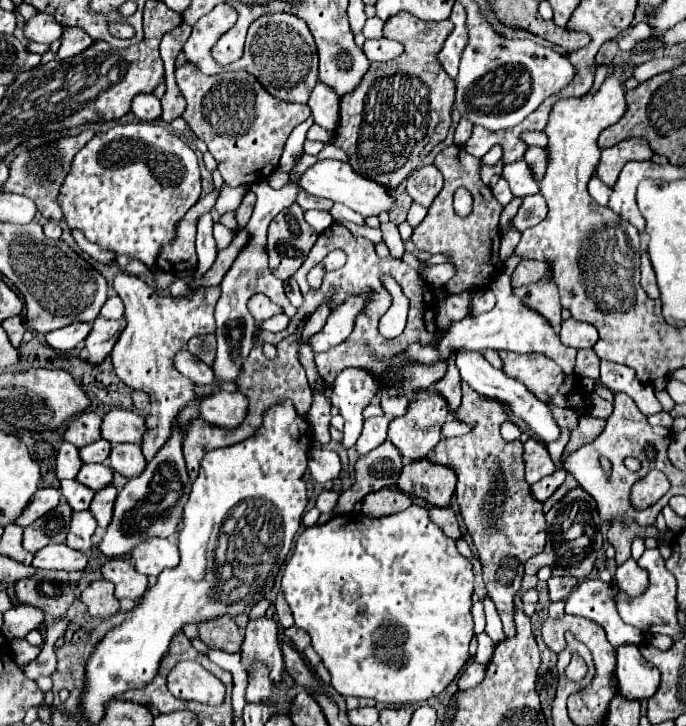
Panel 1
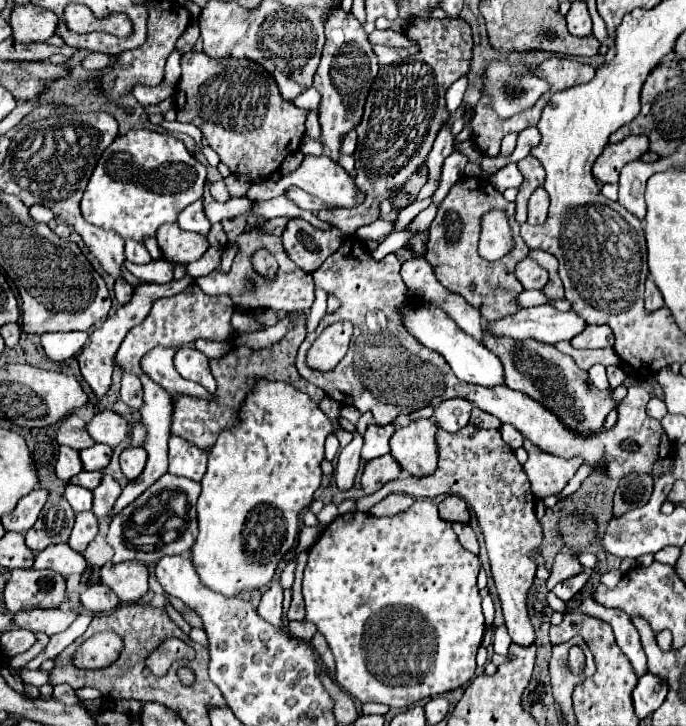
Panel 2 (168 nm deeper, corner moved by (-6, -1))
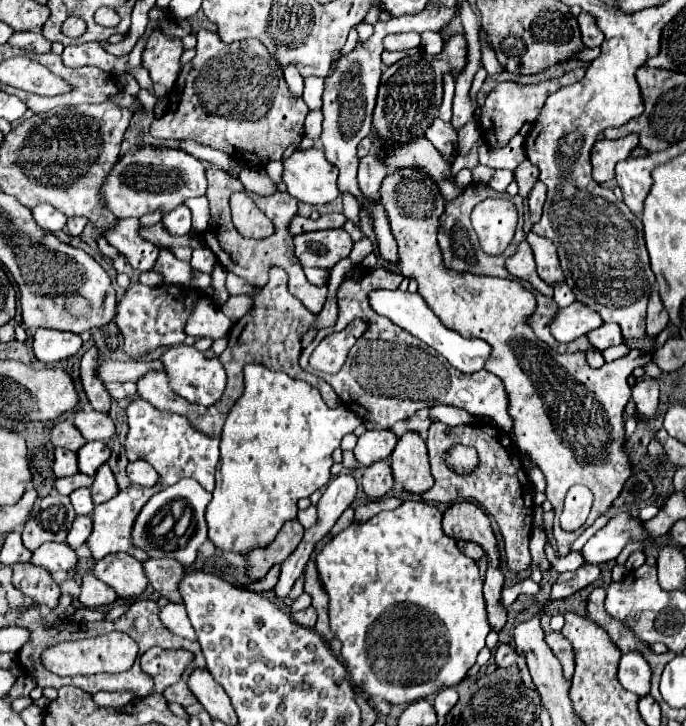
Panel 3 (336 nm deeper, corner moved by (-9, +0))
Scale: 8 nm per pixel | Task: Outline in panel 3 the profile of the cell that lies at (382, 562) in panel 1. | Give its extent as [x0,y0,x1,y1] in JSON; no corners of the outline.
[316,501,490,703]

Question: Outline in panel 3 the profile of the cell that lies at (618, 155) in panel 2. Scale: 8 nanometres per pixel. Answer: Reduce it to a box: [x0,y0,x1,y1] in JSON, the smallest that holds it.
[592,135,638,183]

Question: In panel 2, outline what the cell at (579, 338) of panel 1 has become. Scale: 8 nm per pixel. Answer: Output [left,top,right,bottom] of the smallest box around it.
[571,326,613,348]

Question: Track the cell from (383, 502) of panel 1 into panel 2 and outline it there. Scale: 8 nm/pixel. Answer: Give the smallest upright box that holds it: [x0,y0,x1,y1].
[369,494,415,516]

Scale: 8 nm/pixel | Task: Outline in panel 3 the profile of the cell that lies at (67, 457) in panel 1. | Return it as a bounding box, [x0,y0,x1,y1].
[52,447,78,477]

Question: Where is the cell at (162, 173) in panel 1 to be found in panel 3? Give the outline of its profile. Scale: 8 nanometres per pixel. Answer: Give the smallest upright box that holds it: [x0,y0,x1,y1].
[102,147,206,217]

